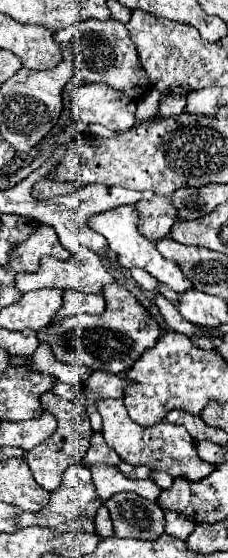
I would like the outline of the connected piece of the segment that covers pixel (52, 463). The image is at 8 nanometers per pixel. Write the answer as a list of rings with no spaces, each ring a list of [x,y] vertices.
[[[45,392],[45,394],[41,396],[41,408],[43,408],[45,412],[51,412],[51,414],[57,418],[57,430],[53,432],[53,436],[51,436],[49,440],[45,440],[45,442],[41,442],[37,448],[29,450],[29,452],[25,454],[25,460],[27,460],[27,464],[29,464],[31,472],[33,472],[35,482],[37,482],[41,488],[53,492],[53,490],[61,484],[63,472],[65,472],[69,466],[79,464],[81,458],[85,456],[85,452],[87,452],[87,448],[89,448],[89,438],[91,438],[93,430],[91,430],[91,424],[89,424],[89,416],[87,416],[85,408],[83,408],[81,404],[67,402],[67,400],[59,398],[59,396],[55,396],[53,392]]]

